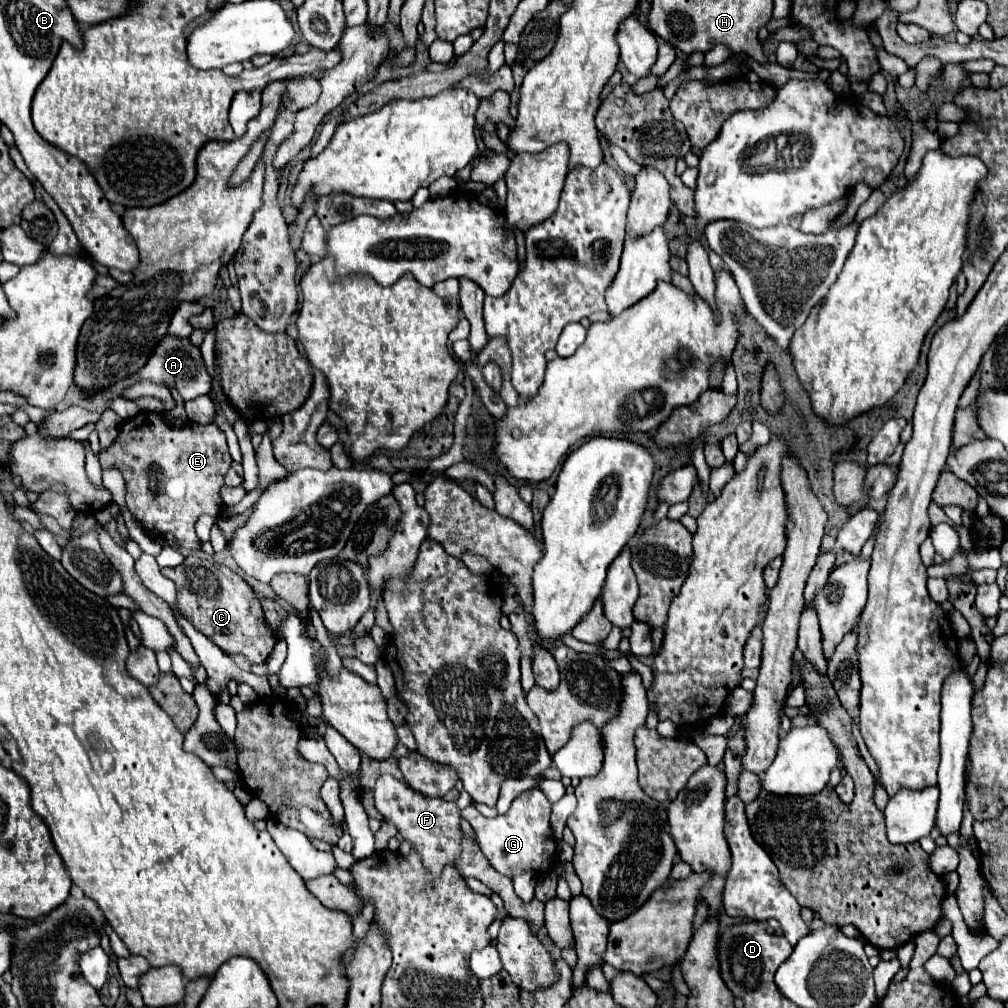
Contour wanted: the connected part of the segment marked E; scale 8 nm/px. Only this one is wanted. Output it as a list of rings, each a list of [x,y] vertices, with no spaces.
[[[140,412],[132,420],[126,420],[114,444],[104,450],[98,460],[102,468],[116,466],[122,470],[126,480],[126,506],[130,514],[142,524],[142,528],[152,536],[172,534],[176,544],[184,550],[200,550],[200,538],[196,534],[196,520],[202,514],[210,514],[218,518],[222,514],[222,498],[220,488],[224,486],[224,474],[228,472],[232,458],[228,454],[226,436],[216,424],[200,426],[196,422],[186,422],[184,428],[172,428],[166,424],[164,414],[156,412]]]

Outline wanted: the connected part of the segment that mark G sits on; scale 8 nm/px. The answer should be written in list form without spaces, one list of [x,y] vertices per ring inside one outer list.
[[[534,788],[534,790],[522,792],[510,804],[510,810],[504,816],[484,818],[474,806],[464,808],[462,816],[474,828],[480,850],[484,852],[492,868],[498,870],[500,874],[512,878],[524,870],[536,870],[538,874],[544,874],[550,870],[556,856],[556,840],[550,828],[550,802],[540,790]]]

